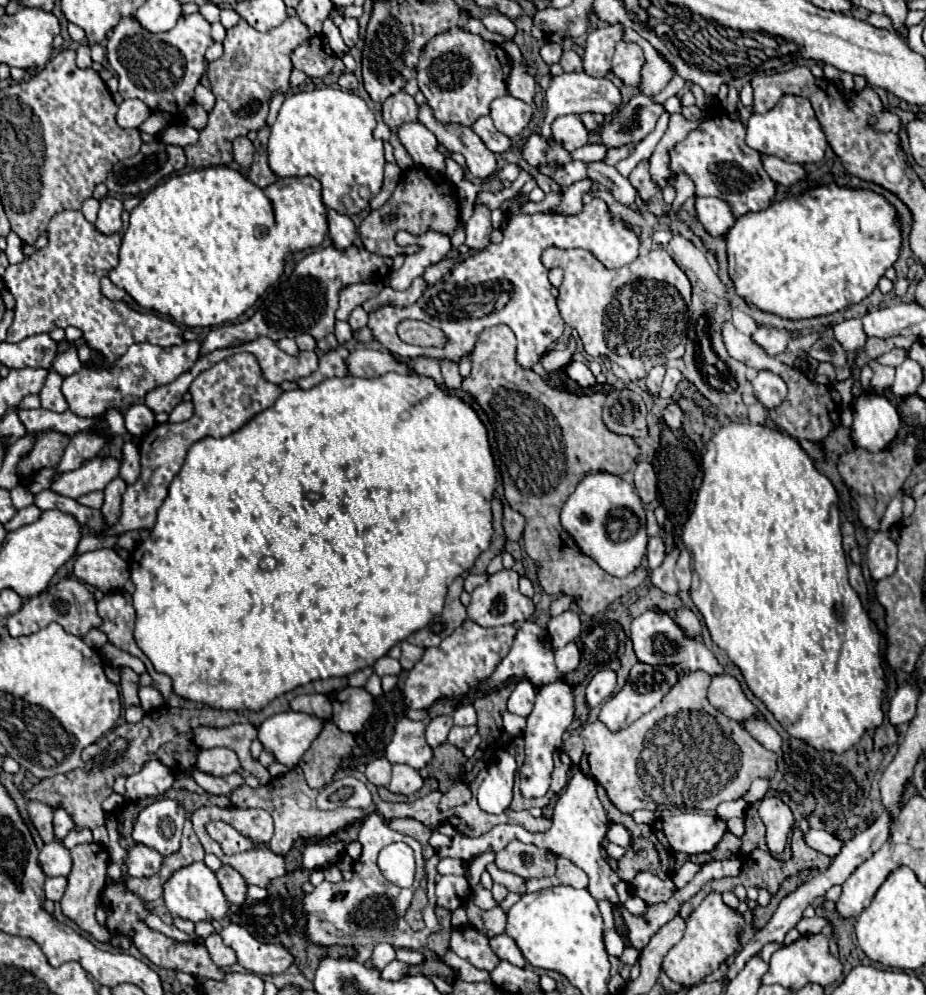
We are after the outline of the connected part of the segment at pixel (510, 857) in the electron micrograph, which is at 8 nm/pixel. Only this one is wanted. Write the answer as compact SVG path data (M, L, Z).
M512 841L502 851L498 851L494 863L500 871L510 871L524 879L542 879L552 877L556 873L554 855L550 855L546 849L520 841Z

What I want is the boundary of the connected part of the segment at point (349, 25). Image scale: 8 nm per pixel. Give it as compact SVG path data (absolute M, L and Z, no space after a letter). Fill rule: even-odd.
M344 21L340 25L340 33L342 33L342 39L348 47L354 47L358 43L358 21Z

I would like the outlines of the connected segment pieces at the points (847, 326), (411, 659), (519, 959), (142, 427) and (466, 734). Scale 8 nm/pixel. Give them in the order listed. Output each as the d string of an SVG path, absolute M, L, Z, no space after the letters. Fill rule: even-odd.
M858 317L854 319L844 319L840 323L834 325L834 335L836 339L842 343L842 347L848 353L848 363L854 363L854 355L856 351L860 351L860 347L866 343L866 335L862 331L862 321Z
M402 641L402 643L400 643L400 647L402 647L400 665L402 665L402 669L404 669L404 671L410 671L410 669L414 667L414 663L422 657L424 649L422 649L422 647L416 647L416 645L408 643L408 641Z
M502 933L502 935L492 937L492 939L490 939L490 947L492 947L492 951L494 951L500 959L504 959L504 961L516 965L516 967L526 967L526 959L522 957L520 949L516 947L516 943L514 943L508 935Z
M146 405L128 407L124 413L124 421L126 421L126 429L134 437L140 437L144 431L150 431L156 425L154 413Z
M452 727L448 733L448 743L464 749L464 745L470 741L470 737L476 733L476 727Z

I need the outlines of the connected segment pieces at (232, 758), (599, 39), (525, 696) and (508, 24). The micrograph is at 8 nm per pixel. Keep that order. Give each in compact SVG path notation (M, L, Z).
M216 747L216 749L204 749L198 755L198 761L194 765L194 769L214 775L214 777L226 777L230 773L234 773L240 767L236 753L228 751L226 747Z
M614 23L614 25L594 29L588 35L586 53L584 53L584 69L588 75L606 77L608 69L612 67L614 47L622 39L622 35L624 35L622 23Z
M522 679L508 699L508 711L514 715L520 715L520 717L528 717L534 707L534 699L536 699L534 685L528 683L526 679Z
M486 15L482 17L482 23L486 25L486 29L500 33L504 37L514 37L514 21L510 21L506 15Z

